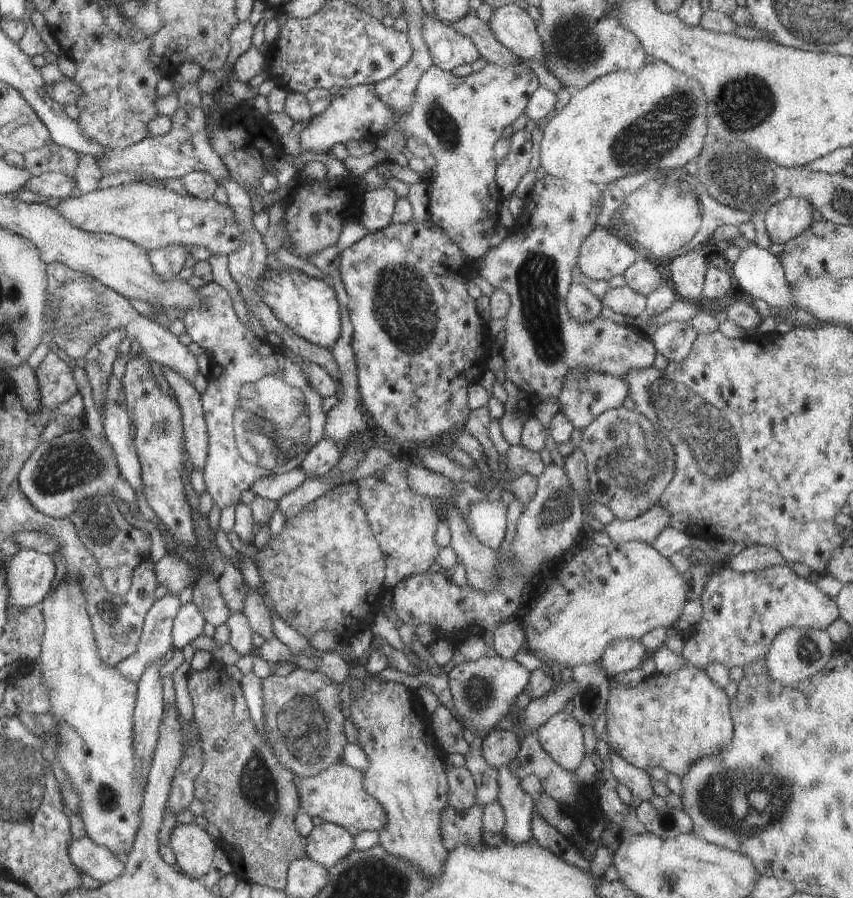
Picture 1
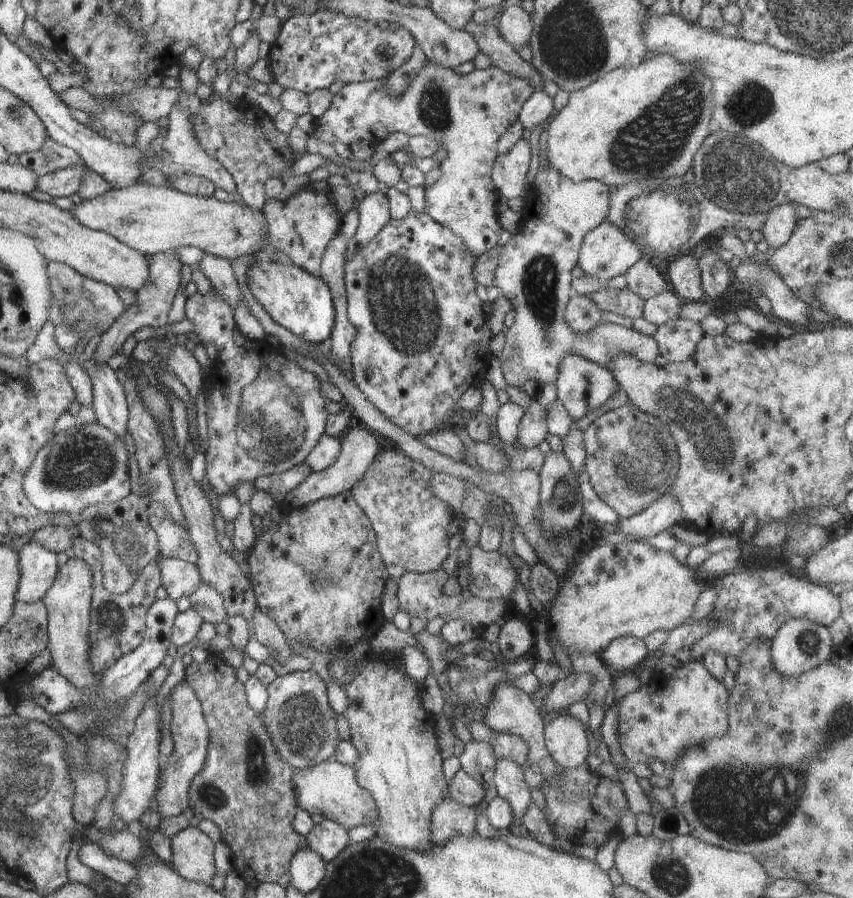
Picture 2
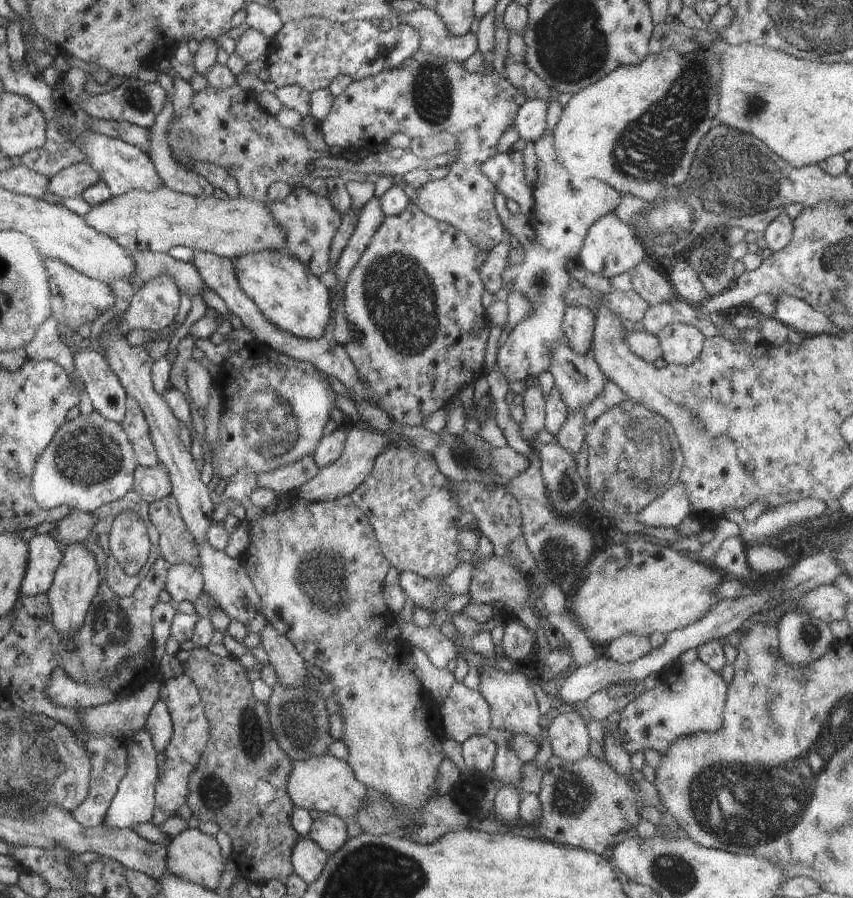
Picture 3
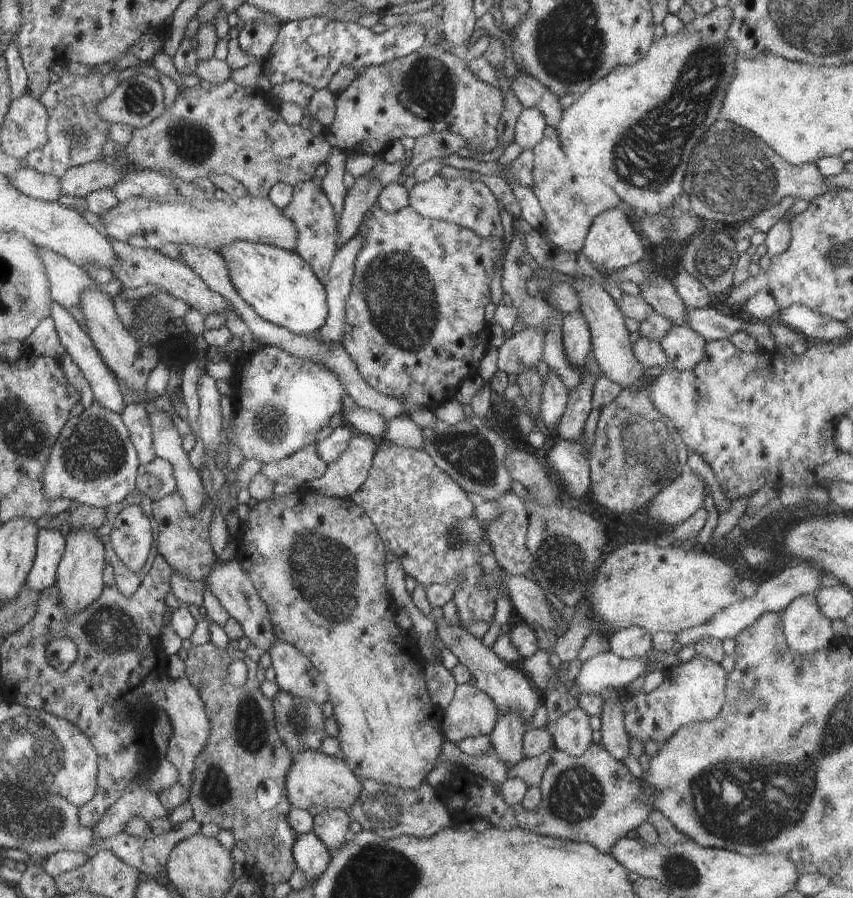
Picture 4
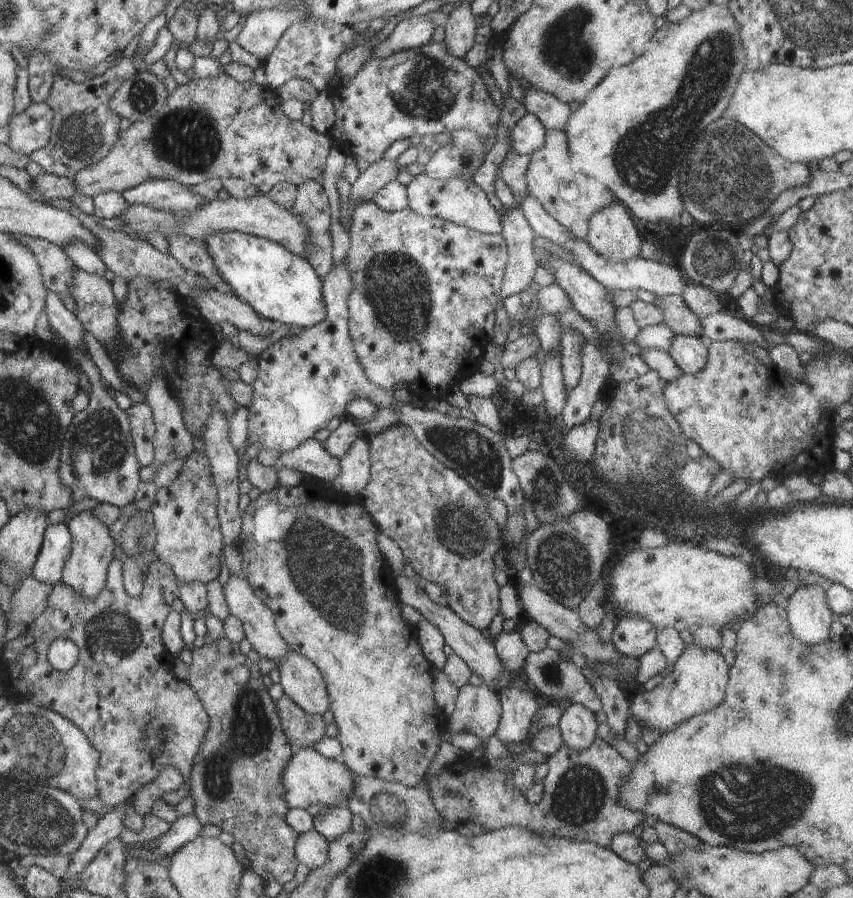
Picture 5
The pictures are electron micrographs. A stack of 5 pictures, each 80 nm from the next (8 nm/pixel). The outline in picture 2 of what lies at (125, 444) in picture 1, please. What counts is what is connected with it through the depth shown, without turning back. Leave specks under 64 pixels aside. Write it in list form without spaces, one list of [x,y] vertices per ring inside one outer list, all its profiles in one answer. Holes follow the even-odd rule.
[[[94,357],[78,363],[89,374],[93,388],[93,405],[96,420],[124,441],[129,419],[127,398],[123,383],[106,364]]]

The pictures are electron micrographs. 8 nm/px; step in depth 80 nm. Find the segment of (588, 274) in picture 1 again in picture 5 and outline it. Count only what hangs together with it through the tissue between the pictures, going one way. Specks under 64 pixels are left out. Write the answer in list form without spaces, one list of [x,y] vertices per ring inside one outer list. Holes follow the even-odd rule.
[[[618,200],[596,211],[589,220],[587,241],[611,261],[629,261],[640,254],[644,236],[636,230],[634,217]]]

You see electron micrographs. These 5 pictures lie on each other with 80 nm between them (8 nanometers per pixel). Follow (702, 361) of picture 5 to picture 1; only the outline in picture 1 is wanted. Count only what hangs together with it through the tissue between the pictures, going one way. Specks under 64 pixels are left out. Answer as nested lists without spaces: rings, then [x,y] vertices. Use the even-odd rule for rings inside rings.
[[[684,321],[660,325],[650,338],[655,351],[662,354],[668,363],[678,363],[690,355],[698,336],[688,321]]]

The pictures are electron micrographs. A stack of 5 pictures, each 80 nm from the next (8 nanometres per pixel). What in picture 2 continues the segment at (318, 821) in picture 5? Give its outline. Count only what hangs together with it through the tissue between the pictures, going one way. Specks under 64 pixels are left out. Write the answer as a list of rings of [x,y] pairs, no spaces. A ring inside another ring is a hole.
[[[324,819],[320,824],[313,825],[305,837],[307,846],[319,854],[326,863],[334,860],[342,849],[351,843],[348,831],[332,819]]]

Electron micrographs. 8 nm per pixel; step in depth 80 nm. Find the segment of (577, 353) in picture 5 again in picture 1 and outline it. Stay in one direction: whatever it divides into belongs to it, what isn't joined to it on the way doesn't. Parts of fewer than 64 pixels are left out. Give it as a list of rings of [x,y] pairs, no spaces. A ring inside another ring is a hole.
[[[575,280],[569,287],[565,304],[570,316],[578,322],[590,322],[594,318],[601,317],[603,307],[601,300],[579,280]]]

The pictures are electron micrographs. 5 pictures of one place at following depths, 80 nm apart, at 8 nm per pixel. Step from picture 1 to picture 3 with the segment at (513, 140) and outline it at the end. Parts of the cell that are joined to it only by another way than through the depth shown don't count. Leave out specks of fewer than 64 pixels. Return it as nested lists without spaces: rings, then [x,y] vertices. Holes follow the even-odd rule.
[[[509,152],[494,156],[481,162],[481,171],[493,182],[497,190],[506,199],[515,200],[519,212],[532,220],[535,202],[532,188],[525,179],[525,166],[522,162],[523,152]]]

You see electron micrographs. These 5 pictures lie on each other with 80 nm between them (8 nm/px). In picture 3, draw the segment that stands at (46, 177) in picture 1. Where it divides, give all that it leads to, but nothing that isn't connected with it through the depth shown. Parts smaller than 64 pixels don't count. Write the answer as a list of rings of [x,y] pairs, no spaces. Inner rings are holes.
[[[86,160],[50,177],[48,190],[60,198],[76,198],[100,181],[103,181],[102,175]]]

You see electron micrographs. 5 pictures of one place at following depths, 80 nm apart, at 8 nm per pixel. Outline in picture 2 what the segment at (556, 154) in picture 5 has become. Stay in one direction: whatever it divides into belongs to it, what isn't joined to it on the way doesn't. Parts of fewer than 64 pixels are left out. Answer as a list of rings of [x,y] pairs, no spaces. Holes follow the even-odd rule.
[[[547,165],[539,168],[535,176],[536,182],[534,183],[534,194],[536,194],[536,200],[526,200],[526,204],[524,205],[524,211],[521,213],[524,228],[521,228],[521,231],[518,235],[512,235],[510,241],[503,245],[503,251],[500,256],[499,266],[496,267],[495,274],[495,286],[498,286],[500,290],[503,292],[503,296],[506,297],[510,302],[512,309],[515,310],[516,316],[513,320],[513,325],[509,328],[506,336],[505,346],[503,348],[501,356],[497,359],[501,364],[501,369],[507,384],[510,386],[519,386],[521,387],[528,380],[536,380],[538,382],[539,390],[545,384],[553,383],[555,384],[555,380],[557,377],[558,367],[560,364],[560,359],[567,354],[577,354],[591,360],[592,362],[598,363],[600,366],[607,368],[607,360],[616,353],[628,353],[629,355],[634,355],[638,360],[647,363],[654,363],[656,360],[656,356],[659,354],[659,346],[658,343],[654,340],[652,335],[646,335],[636,329],[629,329],[627,327],[623,327],[622,325],[617,325],[615,323],[605,323],[602,322],[599,325],[594,327],[594,330],[591,330],[589,333],[577,335],[571,331],[571,328],[566,324],[565,321],[565,308],[568,304],[569,297],[571,295],[571,284],[572,284],[572,274],[570,271],[574,266],[576,266],[579,259],[579,252],[581,249],[581,244],[583,243],[584,237],[587,232],[590,232],[590,229],[596,228],[596,225],[599,225],[602,221],[607,218],[607,214],[609,213],[610,208],[610,193],[612,190],[616,190],[616,188],[611,188],[606,186],[604,183],[601,183],[597,180],[587,180],[581,183],[575,183],[570,179],[567,179],[561,172],[558,172],[552,165]]]

